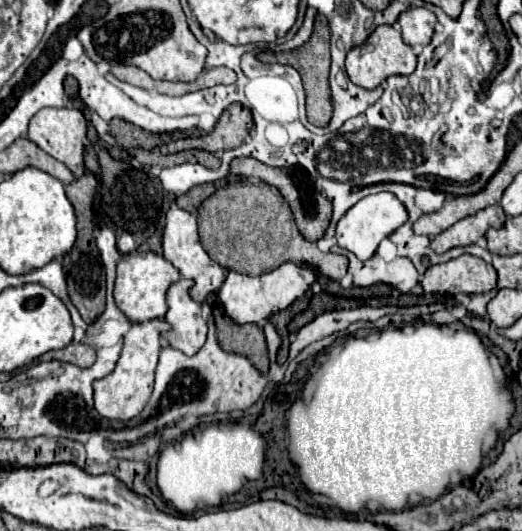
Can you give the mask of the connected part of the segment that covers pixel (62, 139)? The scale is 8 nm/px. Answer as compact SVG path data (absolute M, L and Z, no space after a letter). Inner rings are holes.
M45 107L33 115L29 121L29 139L37 143L45 153L65 163L75 177L81 177L85 173L84 165L84 141L87 132L87 121L83 113L75 107L63 107L63 109L51 109Z

